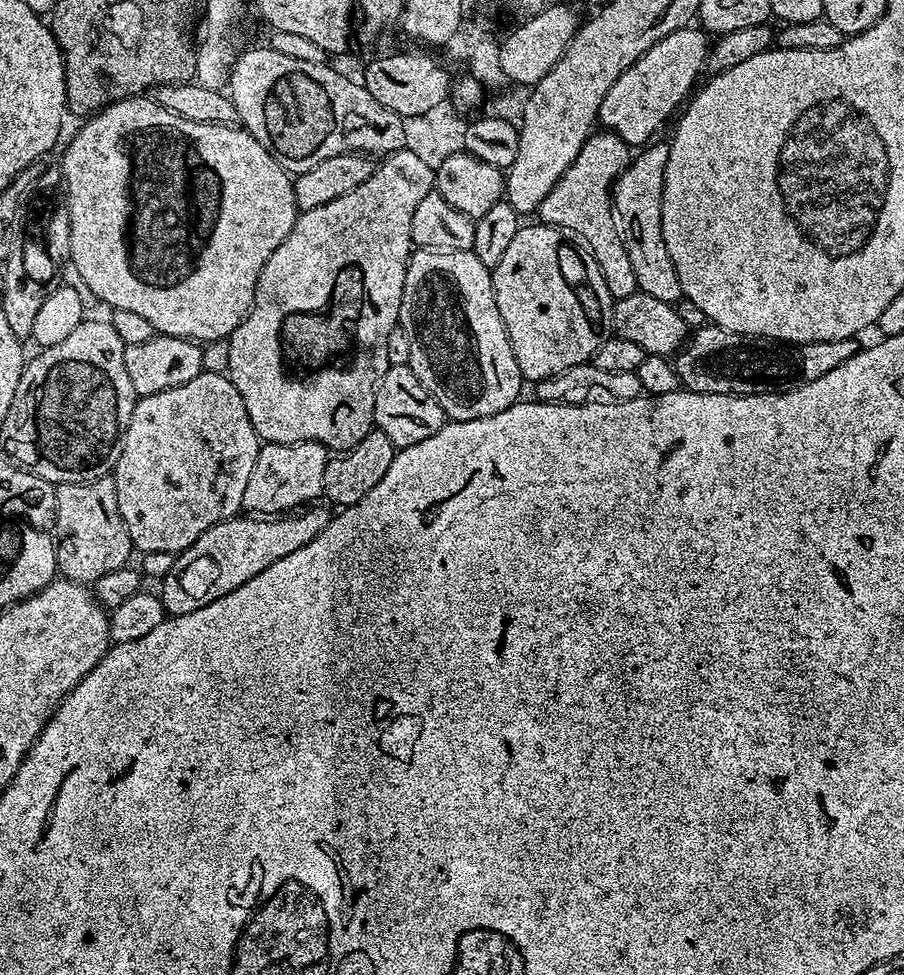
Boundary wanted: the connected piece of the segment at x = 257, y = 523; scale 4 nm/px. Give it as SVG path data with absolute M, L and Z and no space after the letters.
M312 506L299 514L281 514L265 518L259 514L237 514L218 522L184 552L173 559L170 570L158 584L158 595L168 616L190 614L230 590L238 590L242 582L250 582L254 574L262 574L266 566L294 554L328 525L327 507Z

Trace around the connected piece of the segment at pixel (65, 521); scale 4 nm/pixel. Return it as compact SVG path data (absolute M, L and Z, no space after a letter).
M111 475L100 476L90 482L57 484L56 526L56 571L63 579L85 586L95 585L102 574L118 570L134 556L132 539L120 517L116 482Z

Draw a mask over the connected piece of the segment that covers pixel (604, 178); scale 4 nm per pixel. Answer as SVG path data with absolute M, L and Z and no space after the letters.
M607 130L593 131L582 146L582 150L578 150L578 158L574 158L566 174L558 178L554 190L550 190L546 198L542 198L542 206L538 213L539 223L549 224L552 228L560 228L591 252L594 262L598 262L598 270L602 270L602 278L606 278L606 290L610 290L613 301L630 298L630 294L638 291L638 278L634 278L634 266L630 266L630 254L626 254L624 240L620 237L620 226L616 223L616 214L612 210L612 186L616 178L628 168L633 155L633 149L618 134Z

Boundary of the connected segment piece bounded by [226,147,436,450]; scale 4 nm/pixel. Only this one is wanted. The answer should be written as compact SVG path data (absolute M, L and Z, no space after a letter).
M406 147L398 152L387 153L381 160L384 161L373 167L370 178L366 178L362 186L354 186L350 194L342 194L342 198L334 198L334 202L326 202L326 206L314 206L314 210L306 210L297 215L296 224L282 242L282 246L278 246L278 250L274 250L274 254L270 254L270 258L262 266L262 274L258 278L256 293L252 299L252 308L227 339L229 366L226 375L238 390L238 394L242 394L246 414L250 414L250 422L261 441L269 444L296 444L300 440L313 440L329 450L343 450L362 442L362 438L366 438L366 434L373 431L372 411L376 385L380 383L381 376L390 366L386 358L386 338L390 330L398 326L402 306L402 286L406 282L406 266L408 257L414 251L410 221L414 218L414 206L418 206L418 202L422 202L426 194L434 191L436 183L433 168L426 166Z

